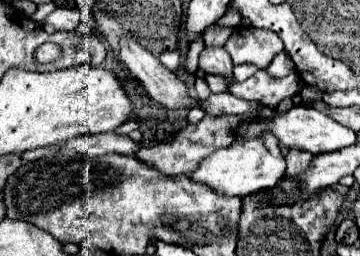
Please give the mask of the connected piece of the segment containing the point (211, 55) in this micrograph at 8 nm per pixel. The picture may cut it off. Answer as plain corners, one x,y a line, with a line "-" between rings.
204,49
200,53
200,69
212,75
220,75
230,83
234,83
234,73
232,73
234,65
224,49

